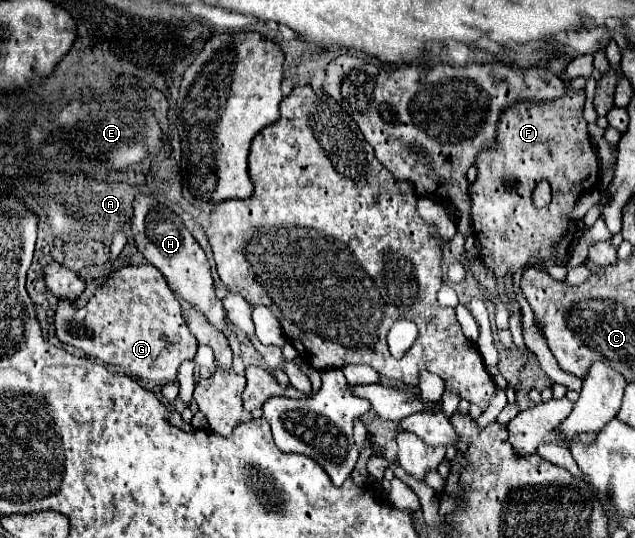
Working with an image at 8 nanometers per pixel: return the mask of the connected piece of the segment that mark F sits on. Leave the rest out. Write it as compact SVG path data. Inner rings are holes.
M569 81L565 83L567 83L565 95L553 101L515 101L509 107L505 107L497 123L495 143L479 151L475 161L479 175L477 175L477 181L469 187L471 205L473 205L471 207L473 231L481 241L481 261L489 269L493 269L493 273L497 275L499 295L505 305L509 305L509 299L503 287L505 273L519 271L529 257L539 257L543 265L553 265L553 259L551 259L553 245L561 239L561 235L567 233L567 227L569 227L569 221L565 221L565 215L573 209L579 195L599 185L599 163L589 141L587 121L583 119L585 91L575 91L573 87L569 87ZM543 179L551 183L553 199L547 209L533 209L531 191Z

